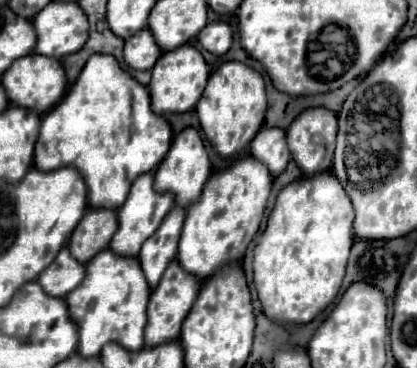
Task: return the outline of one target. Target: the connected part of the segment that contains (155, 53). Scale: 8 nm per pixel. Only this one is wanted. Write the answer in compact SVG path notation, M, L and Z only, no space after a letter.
M148 28L140 30L124 44L124 60L134 70L152 70L154 62L160 58L160 48Z

